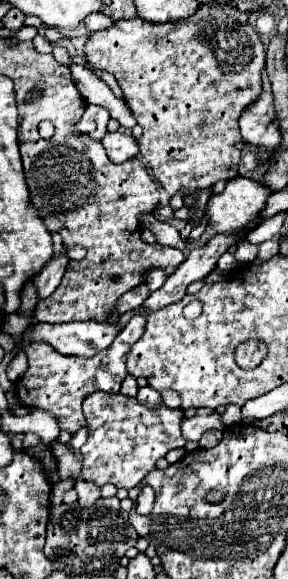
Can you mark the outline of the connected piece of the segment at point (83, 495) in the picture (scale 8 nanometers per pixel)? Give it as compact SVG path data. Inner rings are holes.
M78 479L74 489L78 491L78 503L80 503L82 507L94 505L94 503L100 499L100 487L96 487L96 483L92 483L92 481Z

